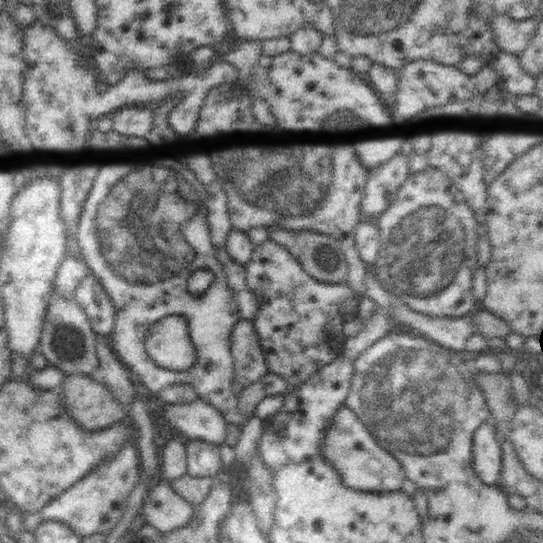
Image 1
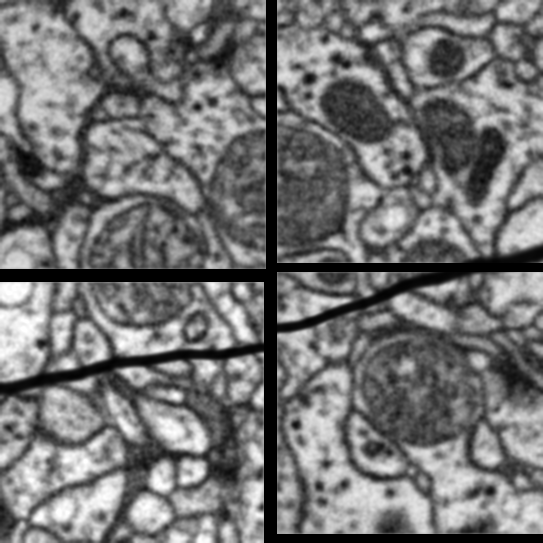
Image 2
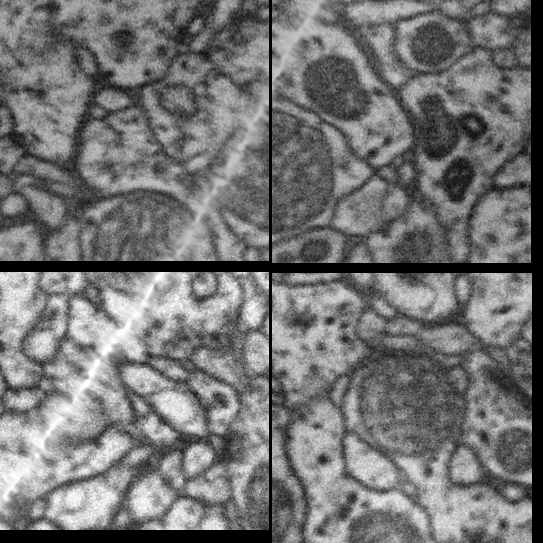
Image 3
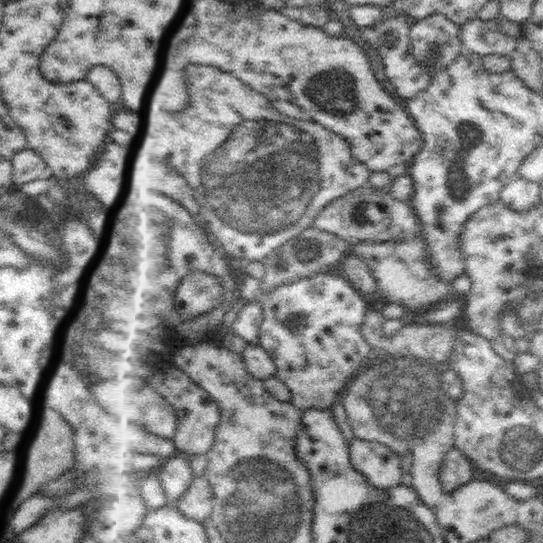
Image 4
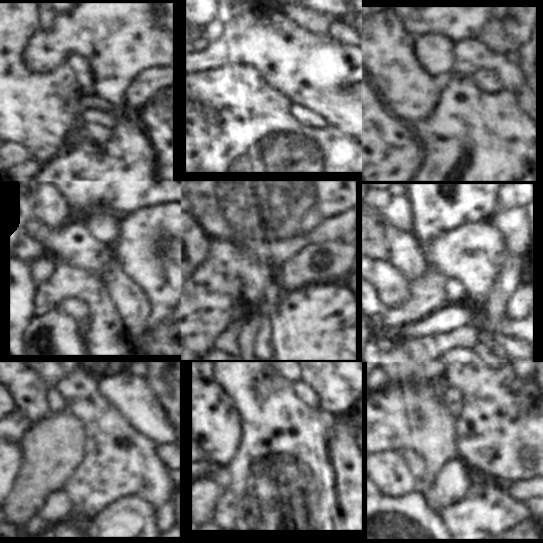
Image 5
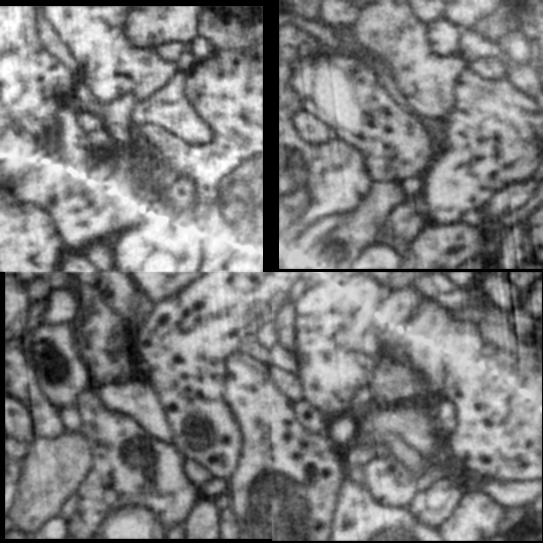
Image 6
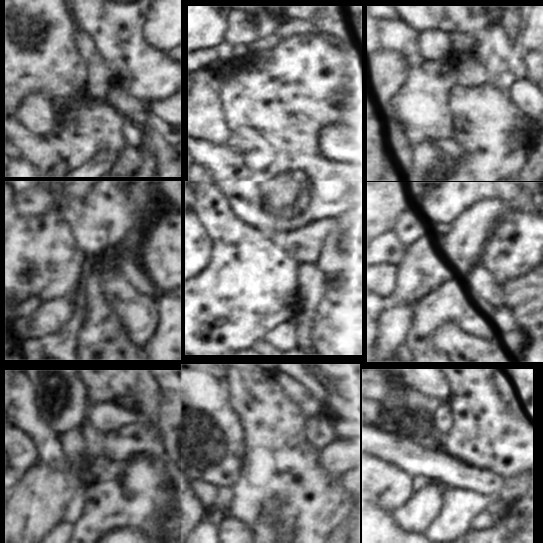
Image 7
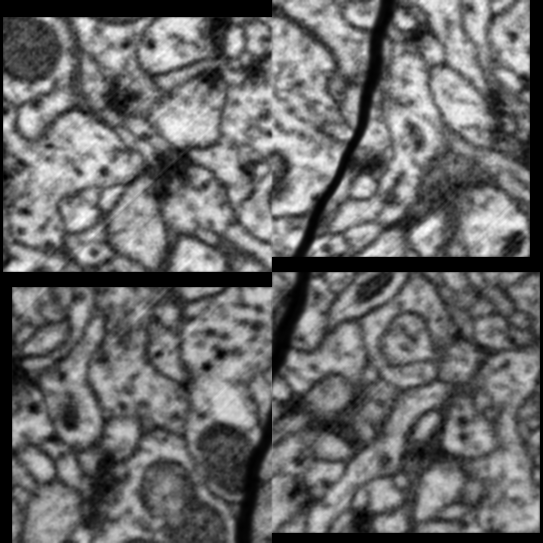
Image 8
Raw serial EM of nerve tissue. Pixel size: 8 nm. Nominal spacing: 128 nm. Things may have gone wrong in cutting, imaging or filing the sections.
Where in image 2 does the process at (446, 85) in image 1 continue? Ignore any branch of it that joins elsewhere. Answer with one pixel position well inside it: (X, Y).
(432, 56)

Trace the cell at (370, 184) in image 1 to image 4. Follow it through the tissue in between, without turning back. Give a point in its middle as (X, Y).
(368, 213)

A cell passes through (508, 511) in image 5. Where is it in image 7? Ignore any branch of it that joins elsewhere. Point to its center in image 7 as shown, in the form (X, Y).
(460, 506)

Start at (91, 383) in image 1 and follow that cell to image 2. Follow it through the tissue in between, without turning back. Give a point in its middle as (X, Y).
(70, 416)

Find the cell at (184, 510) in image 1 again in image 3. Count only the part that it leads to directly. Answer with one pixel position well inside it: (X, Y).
(150, 497)

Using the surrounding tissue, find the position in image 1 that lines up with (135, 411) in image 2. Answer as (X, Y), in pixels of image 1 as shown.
(146, 406)

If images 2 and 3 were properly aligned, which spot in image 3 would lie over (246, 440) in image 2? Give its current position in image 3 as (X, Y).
(257, 418)

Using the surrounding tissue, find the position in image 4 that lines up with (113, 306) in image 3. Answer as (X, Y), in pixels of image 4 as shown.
(103, 312)

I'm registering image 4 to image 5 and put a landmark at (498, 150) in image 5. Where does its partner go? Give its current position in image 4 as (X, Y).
(501, 134)

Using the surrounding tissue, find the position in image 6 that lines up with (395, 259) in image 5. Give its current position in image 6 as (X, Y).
(407, 252)

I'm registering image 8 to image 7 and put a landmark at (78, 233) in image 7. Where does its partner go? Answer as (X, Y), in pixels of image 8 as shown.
(78, 250)

